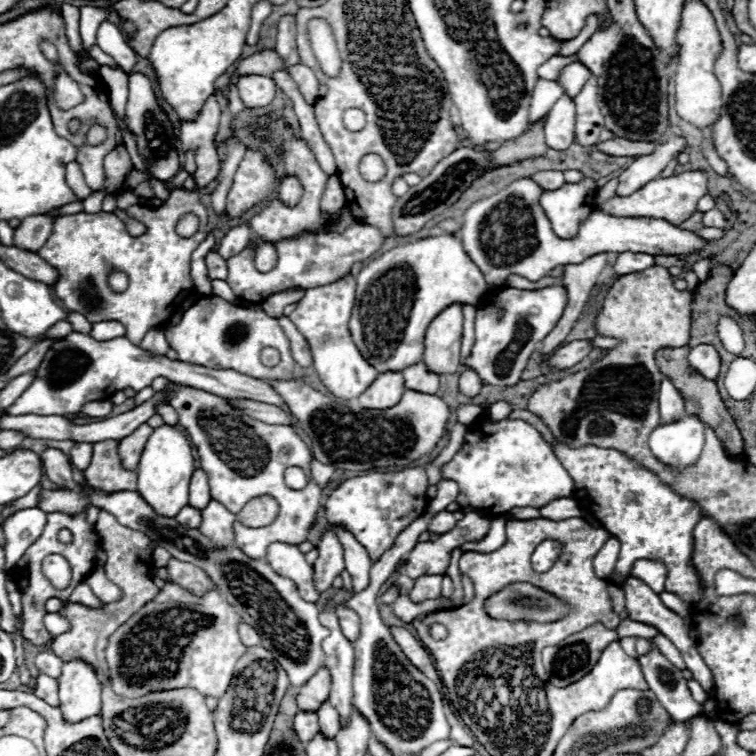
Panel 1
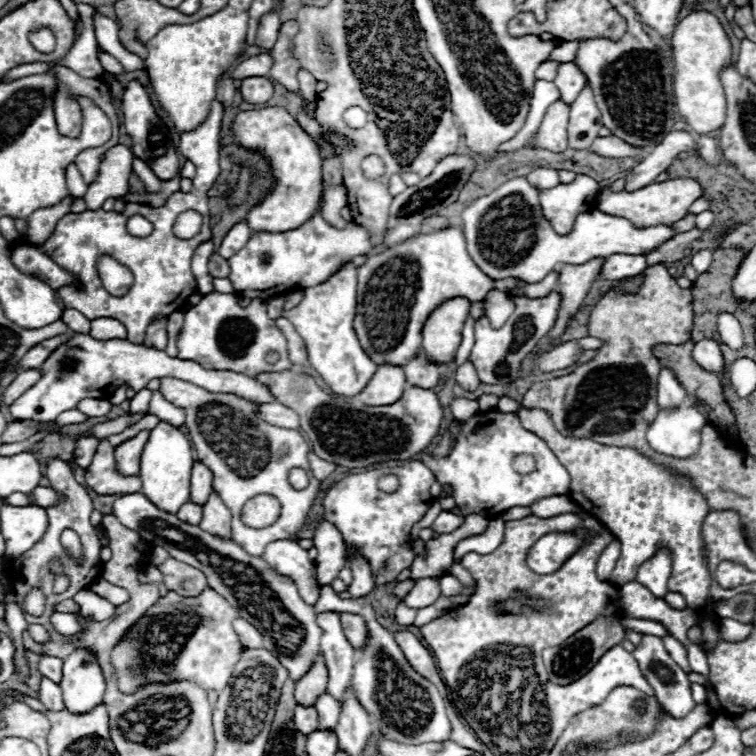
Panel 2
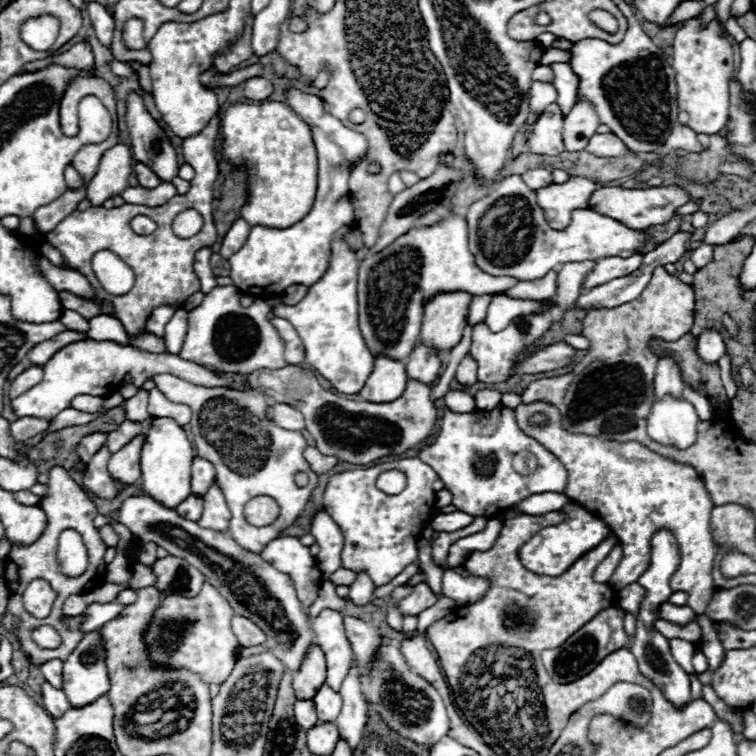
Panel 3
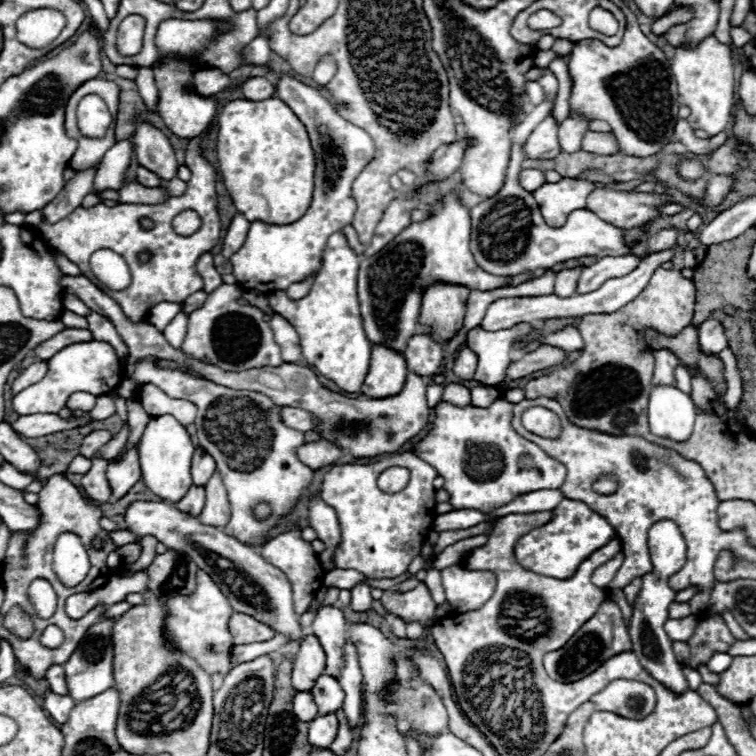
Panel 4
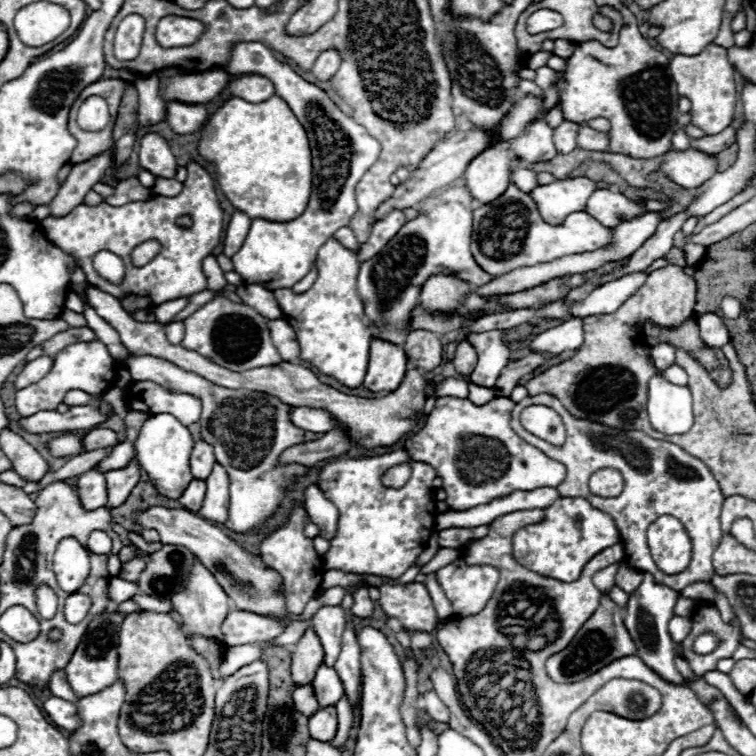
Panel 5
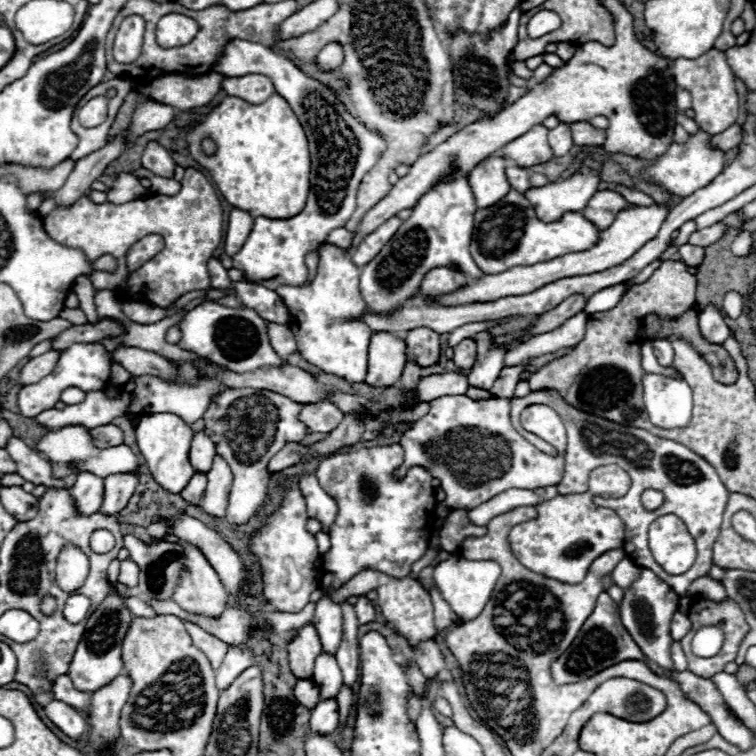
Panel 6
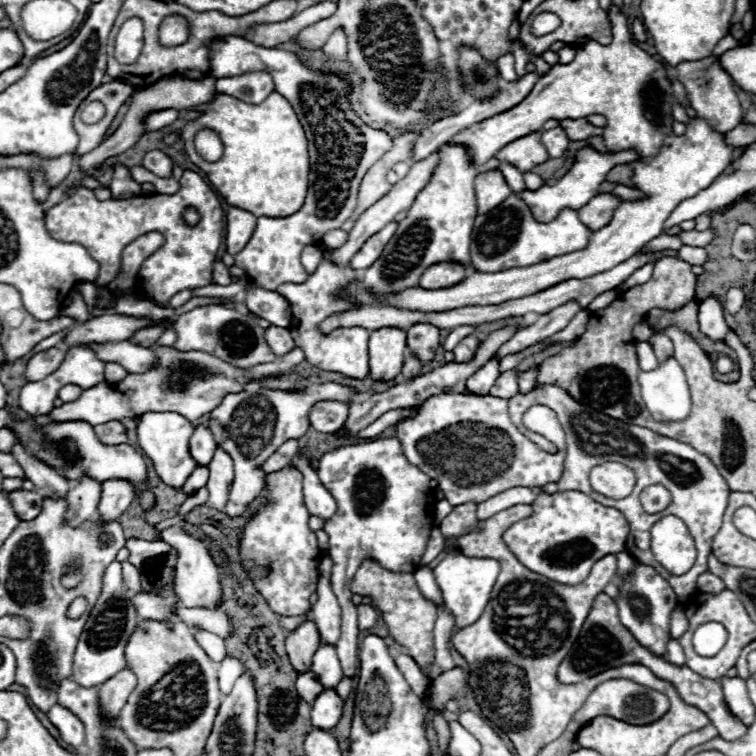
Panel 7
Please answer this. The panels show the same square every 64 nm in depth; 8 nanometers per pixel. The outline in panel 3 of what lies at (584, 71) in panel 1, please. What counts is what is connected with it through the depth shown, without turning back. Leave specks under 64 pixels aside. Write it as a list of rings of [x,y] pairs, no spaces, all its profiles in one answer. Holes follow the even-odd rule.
[[[554,62],[554,64],[550,64],[550,68],[554,72],[554,86],[558,92],[556,104],[560,106],[560,112],[566,116],[576,102],[578,76],[572,72],[568,62]]]

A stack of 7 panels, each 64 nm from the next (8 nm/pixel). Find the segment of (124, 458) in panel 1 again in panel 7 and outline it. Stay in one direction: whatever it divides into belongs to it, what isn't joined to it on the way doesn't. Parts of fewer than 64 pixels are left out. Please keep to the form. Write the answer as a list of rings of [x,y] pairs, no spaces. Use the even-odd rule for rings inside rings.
[[[110,480],[102,484],[102,496],[98,504],[98,520],[118,520],[134,500],[134,486],[128,480]]]

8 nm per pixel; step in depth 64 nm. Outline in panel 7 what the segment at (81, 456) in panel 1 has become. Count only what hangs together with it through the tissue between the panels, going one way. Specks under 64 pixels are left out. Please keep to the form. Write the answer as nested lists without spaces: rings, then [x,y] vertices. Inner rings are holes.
[[[112,420],[112,422],[106,422],[106,424],[100,424],[94,428],[94,432],[98,434],[98,438],[106,444],[122,444],[128,440],[128,434],[126,434],[126,428],[120,420]]]

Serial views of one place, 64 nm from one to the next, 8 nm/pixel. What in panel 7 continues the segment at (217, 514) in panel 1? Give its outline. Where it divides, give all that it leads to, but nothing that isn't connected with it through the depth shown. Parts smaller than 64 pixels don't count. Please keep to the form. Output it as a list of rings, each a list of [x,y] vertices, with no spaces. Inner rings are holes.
[[[218,446],[210,464],[210,478],[208,478],[208,490],[210,490],[210,498],[208,498],[208,506],[222,510],[226,506],[226,498],[228,498],[228,486],[234,480],[234,464],[232,458]]]

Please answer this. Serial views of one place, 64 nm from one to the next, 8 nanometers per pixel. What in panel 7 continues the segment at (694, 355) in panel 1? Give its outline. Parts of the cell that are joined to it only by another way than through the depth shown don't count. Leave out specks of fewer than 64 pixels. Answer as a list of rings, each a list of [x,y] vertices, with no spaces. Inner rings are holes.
[[[708,296],[698,304],[698,322],[700,330],[708,334],[708,338],[724,340],[728,324],[724,322],[724,308],[716,296]]]

